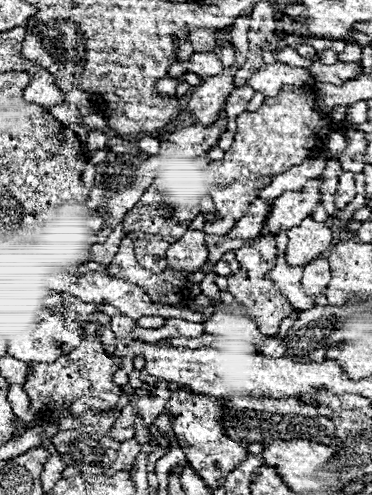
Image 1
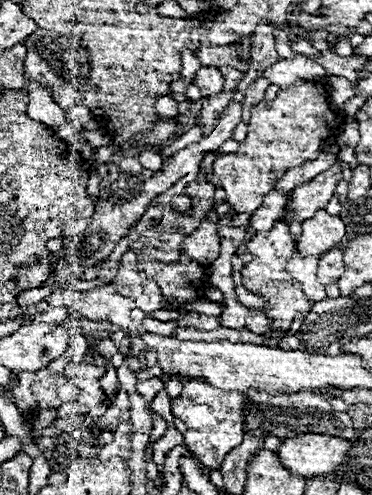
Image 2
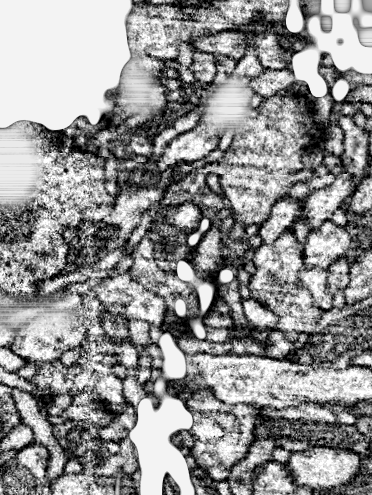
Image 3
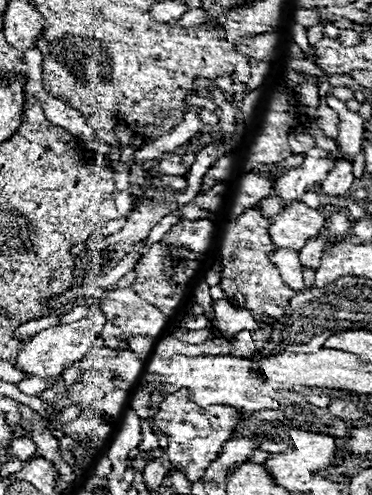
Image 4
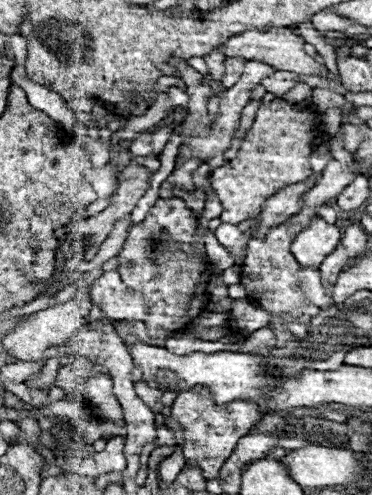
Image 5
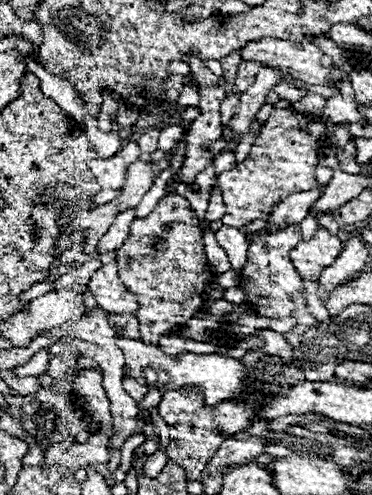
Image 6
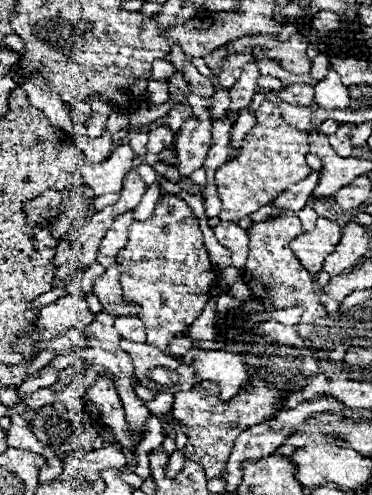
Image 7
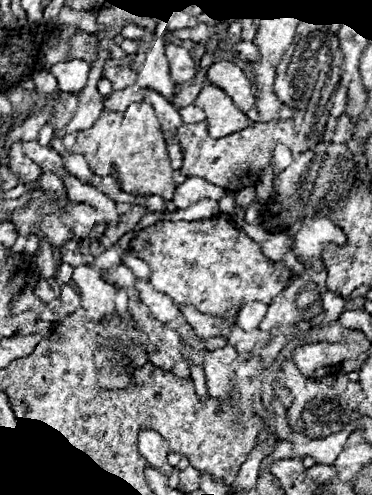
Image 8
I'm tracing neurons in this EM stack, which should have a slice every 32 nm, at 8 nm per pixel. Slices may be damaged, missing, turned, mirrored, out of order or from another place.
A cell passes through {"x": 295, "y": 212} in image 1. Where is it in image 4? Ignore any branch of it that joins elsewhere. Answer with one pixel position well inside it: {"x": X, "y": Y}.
{"x": 291, "y": 184}

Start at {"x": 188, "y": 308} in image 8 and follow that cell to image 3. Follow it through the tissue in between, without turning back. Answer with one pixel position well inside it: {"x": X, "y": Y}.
{"x": 120, "y": 296}

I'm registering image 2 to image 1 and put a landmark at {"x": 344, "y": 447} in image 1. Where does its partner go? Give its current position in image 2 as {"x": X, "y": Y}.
{"x": 357, "y": 440}

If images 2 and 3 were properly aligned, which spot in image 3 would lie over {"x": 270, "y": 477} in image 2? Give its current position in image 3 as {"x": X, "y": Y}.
{"x": 276, "y": 490}

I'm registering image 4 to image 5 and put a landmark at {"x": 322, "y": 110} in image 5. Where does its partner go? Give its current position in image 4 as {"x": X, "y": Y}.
{"x": 296, "y": 90}

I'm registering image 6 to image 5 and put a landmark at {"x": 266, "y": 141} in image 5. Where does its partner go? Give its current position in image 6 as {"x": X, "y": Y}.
{"x": 275, "y": 148}

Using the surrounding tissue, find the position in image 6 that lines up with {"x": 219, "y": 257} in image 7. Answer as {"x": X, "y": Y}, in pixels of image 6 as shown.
{"x": 218, "y": 260}

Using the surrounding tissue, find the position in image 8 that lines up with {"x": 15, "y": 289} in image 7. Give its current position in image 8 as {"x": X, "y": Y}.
{"x": 184, "y": 415}

